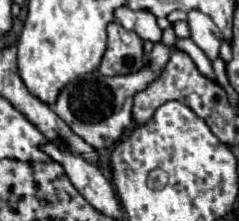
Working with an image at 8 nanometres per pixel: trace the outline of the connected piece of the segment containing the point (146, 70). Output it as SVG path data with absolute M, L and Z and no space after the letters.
M155 44L153 50L145 56L143 68L137 72L131 72L125 76L111 76L111 78L99 72L91 72L79 78L77 82L67 84L59 92L53 104L53 112L87 144L115 144L123 136L125 128L131 124L131 108L133 108L135 94L145 90L149 84L153 84L161 76L173 52L175 52L173 46Z

